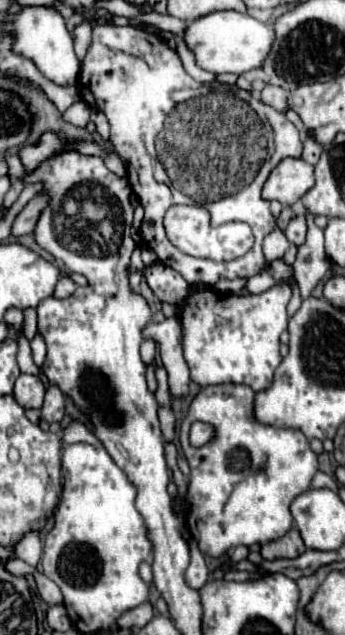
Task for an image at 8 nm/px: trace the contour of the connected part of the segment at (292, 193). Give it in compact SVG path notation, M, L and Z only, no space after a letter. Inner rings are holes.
M285 158L275 166L263 186L263 200L277 200L283 206L293 206L313 188L313 166L305 160Z

